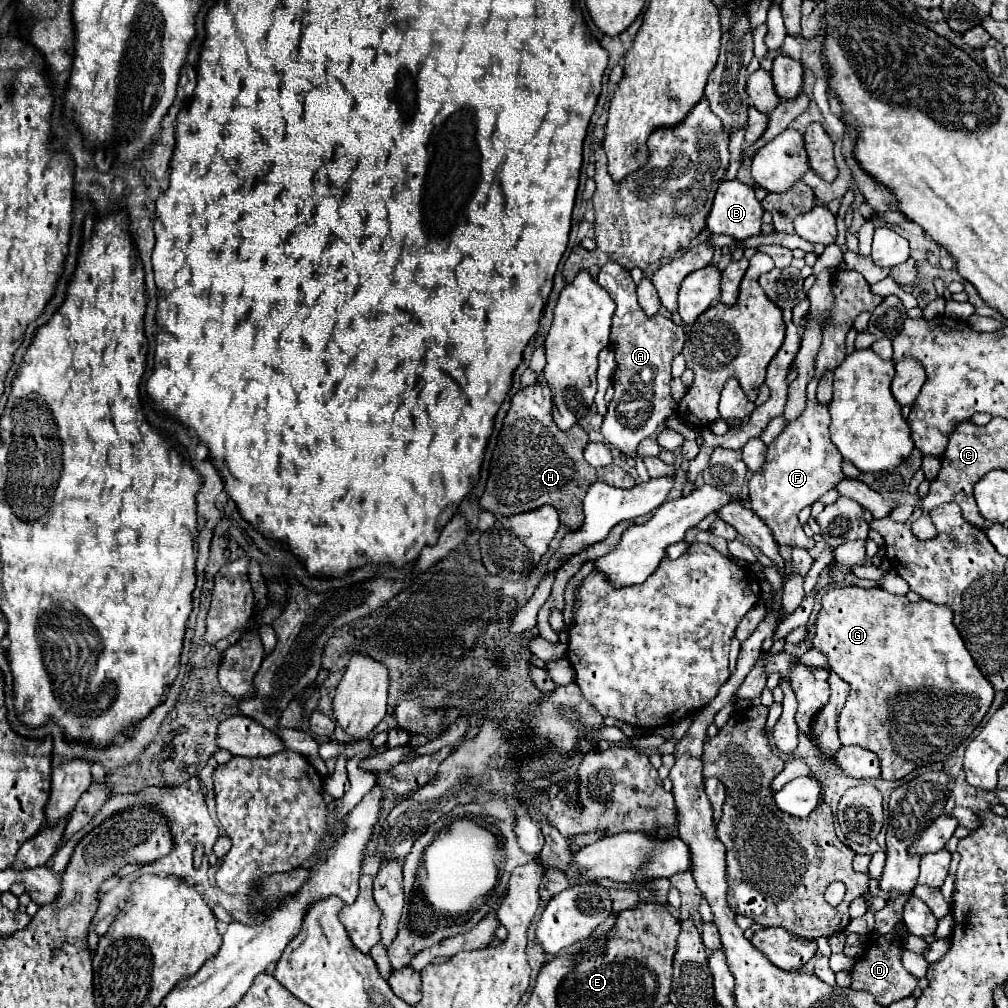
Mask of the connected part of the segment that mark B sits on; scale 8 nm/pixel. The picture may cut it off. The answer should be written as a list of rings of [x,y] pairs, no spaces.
[[[739,179],[721,181],[705,227],[717,235],[729,235],[735,241],[745,241],[761,231],[763,207],[755,197],[753,187]]]

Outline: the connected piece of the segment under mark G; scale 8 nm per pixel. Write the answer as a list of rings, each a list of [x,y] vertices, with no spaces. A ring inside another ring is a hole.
[[[835,587],[829,589],[821,601],[821,611],[817,615],[815,621],[815,637],[813,637],[813,647],[821,653],[825,653],[827,657],[827,671],[835,671],[843,681],[847,681],[851,685],[849,697],[845,707],[839,713],[839,739],[843,745],[859,745],[867,751],[875,751],[879,761],[881,761],[881,779],[885,781],[899,781],[905,775],[909,775],[911,771],[923,767],[923,765],[931,765],[937,761],[943,761],[949,753],[953,753],[979,725],[979,721],[985,717],[991,701],[993,701],[993,685],[981,675],[981,671],[977,669],[977,665],[973,663],[973,657],[969,655],[969,651],[965,649],[965,643],[961,639],[961,635],[957,633],[955,625],[953,625],[953,611],[949,607],[941,607],[929,601],[919,601],[919,603],[911,603],[907,597],[901,595],[893,595],[885,589],[863,589],[863,587]]]

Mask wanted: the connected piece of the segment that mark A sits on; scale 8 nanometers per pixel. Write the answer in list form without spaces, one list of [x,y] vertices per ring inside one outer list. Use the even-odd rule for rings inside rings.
[[[607,263],[599,277],[599,285],[609,293],[609,297],[615,301],[617,309],[613,315],[611,325],[611,349],[615,351],[617,371],[613,373],[613,387],[615,397],[607,405],[607,415],[603,419],[601,435],[605,443],[611,443],[621,453],[635,459],[635,469],[645,483],[649,479],[647,469],[643,465],[643,459],[637,453],[637,445],[653,435],[669,415],[673,415],[673,401],[671,401],[671,363],[673,357],[681,353],[685,345],[683,327],[675,325],[671,319],[663,315],[647,317],[643,309],[637,303],[635,283],[631,279],[631,273],[623,269],[617,263]]]

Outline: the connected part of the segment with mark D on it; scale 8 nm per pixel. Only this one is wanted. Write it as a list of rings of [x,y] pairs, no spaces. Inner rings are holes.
[[[893,929],[889,935],[871,933],[867,939],[869,939],[867,949],[863,957],[857,959],[851,971],[851,977],[853,977],[851,987],[857,991],[869,991],[875,997],[875,1001],[883,1007],[889,1007],[891,1003],[909,997],[917,987],[917,977],[909,975],[909,971],[905,971],[901,965],[901,937],[897,929]]]

